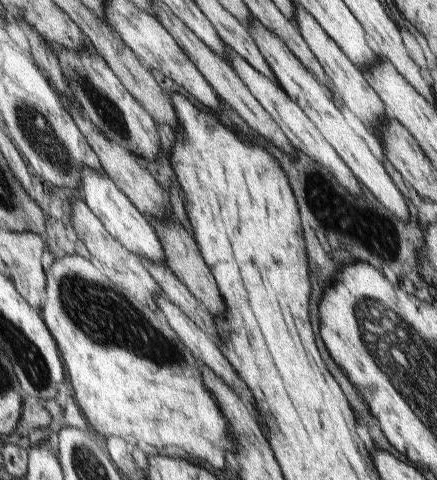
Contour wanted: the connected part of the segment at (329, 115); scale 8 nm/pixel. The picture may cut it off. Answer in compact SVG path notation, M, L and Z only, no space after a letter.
M255 18L250 26L248 26L248 29L257 41L259 48L263 51L265 58L273 67L278 82L285 89L285 92L304 109L304 112L323 133L323 138L331 144L335 152L345 161L345 164L353 171L359 182L365 184L375 194L375 198L383 206L387 206L399 220L407 220L410 212L407 210L408 206L404 196L385 171L383 164L373 155L367 142L359 134L355 133L355 130L347 123L339 108L335 106L328 88L321 84L310 70L307 70L307 67L291 52L291 49L285 44L283 38L270 28L267 28L264 22Z

